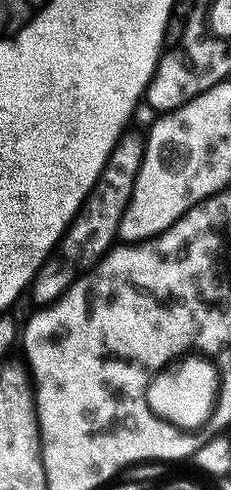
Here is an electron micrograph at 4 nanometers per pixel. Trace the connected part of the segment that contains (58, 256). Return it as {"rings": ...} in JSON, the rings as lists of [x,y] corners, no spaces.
{"rings":[[[131,131],[124,132],[115,142],[113,151],[107,156],[105,167],[99,173],[97,183],[83,208],[72,219],[55,252],[39,268],[30,283],[29,296],[36,306],[52,305],[82,273],[95,266],[107,254],[107,250],[116,244],[121,215],[125,215],[125,207],[129,207],[133,183],[137,183],[137,171],[141,171],[144,144],[144,134]]]}

